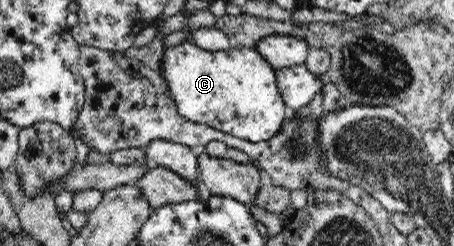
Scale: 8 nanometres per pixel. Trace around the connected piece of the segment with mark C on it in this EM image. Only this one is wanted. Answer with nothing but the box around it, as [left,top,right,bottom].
[161,39,289,143]

